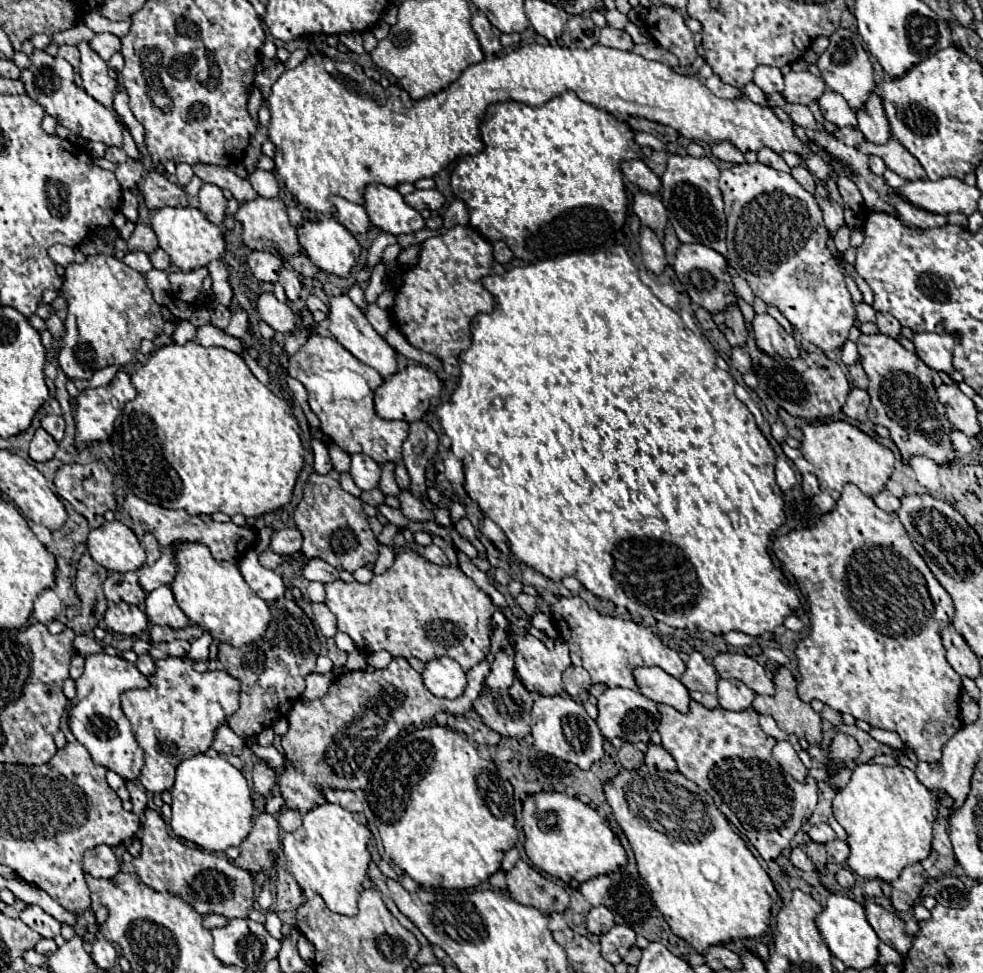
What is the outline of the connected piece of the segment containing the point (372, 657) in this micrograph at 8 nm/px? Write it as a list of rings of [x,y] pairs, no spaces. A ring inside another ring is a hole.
[[[386,650],[370,652],[370,654],[364,654],[364,656],[366,656],[368,666],[372,666],[372,668],[384,668],[384,666],[388,666],[388,662],[392,660],[392,656],[390,656]]]

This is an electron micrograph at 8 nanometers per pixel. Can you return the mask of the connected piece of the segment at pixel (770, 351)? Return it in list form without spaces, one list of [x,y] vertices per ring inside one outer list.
[[[768,314],[754,316],[752,322],[754,340],[760,352],[768,356],[782,356],[782,358],[798,358],[800,348],[796,346],[794,338]]]

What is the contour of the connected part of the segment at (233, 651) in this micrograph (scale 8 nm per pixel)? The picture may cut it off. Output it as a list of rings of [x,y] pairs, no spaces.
[[[280,598],[268,606],[272,610],[272,622],[266,636],[260,642],[242,648],[218,644],[218,660],[214,662],[214,670],[222,670],[240,680],[240,708],[226,720],[240,738],[250,738],[252,734],[272,728],[276,722],[274,718],[284,718],[290,712],[292,702],[302,696],[306,688],[304,680],[314,672],[320,654],[316,630],[294,600]]]

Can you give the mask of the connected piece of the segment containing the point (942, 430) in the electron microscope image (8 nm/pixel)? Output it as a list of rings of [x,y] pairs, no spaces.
[[[862,334],[858,338],[858,354],[860,364],[870,380],[870,422],[890,430],[890,438],[898,446],[904,462],[910,462],[912,456],[924,456],[936,464],[950,464],[956,456],[950,440],[950,432],[954,428],[946,418],[944,404],[938,400],[932,384],[932,370],[926,368],[916,354],[904,350],[898,340],[884,334]]]

